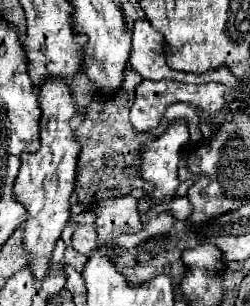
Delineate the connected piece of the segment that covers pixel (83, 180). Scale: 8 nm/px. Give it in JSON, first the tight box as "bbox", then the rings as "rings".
{"bbox":[75,68,153,208],"rings":[[[127,68],[125,82],[123,82],[121,90],[107,100],[99,98],[99,96],[95,100],[91,100],[91,106],[87,108],[83,122],[75,130],[75,138],[81,144],[81,152],[79,152],[79,160],[77,160],[77,172],[75,172],[75,194],[79,198],[79,204],[83,204],[87,208],[91,204],[99,202],[99,200],[107,200],[107,198],[115,198],[115,196],[127,196],[133,188],[141,188],[143,192],[151,190],[151,188],[147,188],[147,184],[143,184],[143,180],[139,180],[139,174],[129,176],[125,172],[127,168],[139,170],[139,156],[137,154],[117,154],[117,152],[135,152],[145,142],[153,140],[153,136],[149,136],[149,132],[145,132],[145,134],[135,132],[131,128],[129,118],[127,118],[127,110],[133,104],[131,98],[133,98],[135,86],[141,80],[143,80],[141,76],[137,76],[131,68]]]}

